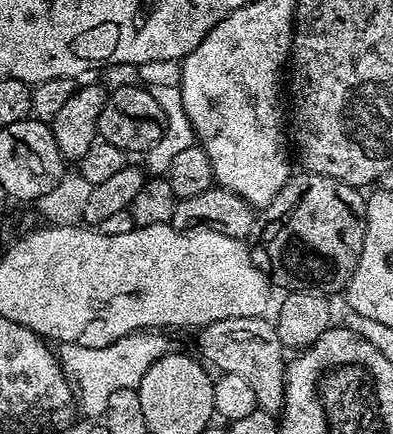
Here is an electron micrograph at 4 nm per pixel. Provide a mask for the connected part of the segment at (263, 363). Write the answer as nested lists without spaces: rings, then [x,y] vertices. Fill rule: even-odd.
[[[265,316],[260,317],[233,317],[232,319],[220,319],[214,321],[211,325],[201,326],[197,330],[198,333],[198,349],[201,360],[203,362],[215,365],[219,370],[219,374],[225,375],[231,373],[240,379],[244,379],[244,383],[248,383],[248,387],[252,387],[254,392],[254,400],[257,408],[267,409],[272,414],[281,414],[282,406],[286,404],[286,367],[288,364],[287,354],[284,352],[283,345],[277,337],[275,326],[270,321],[266,322]]]

